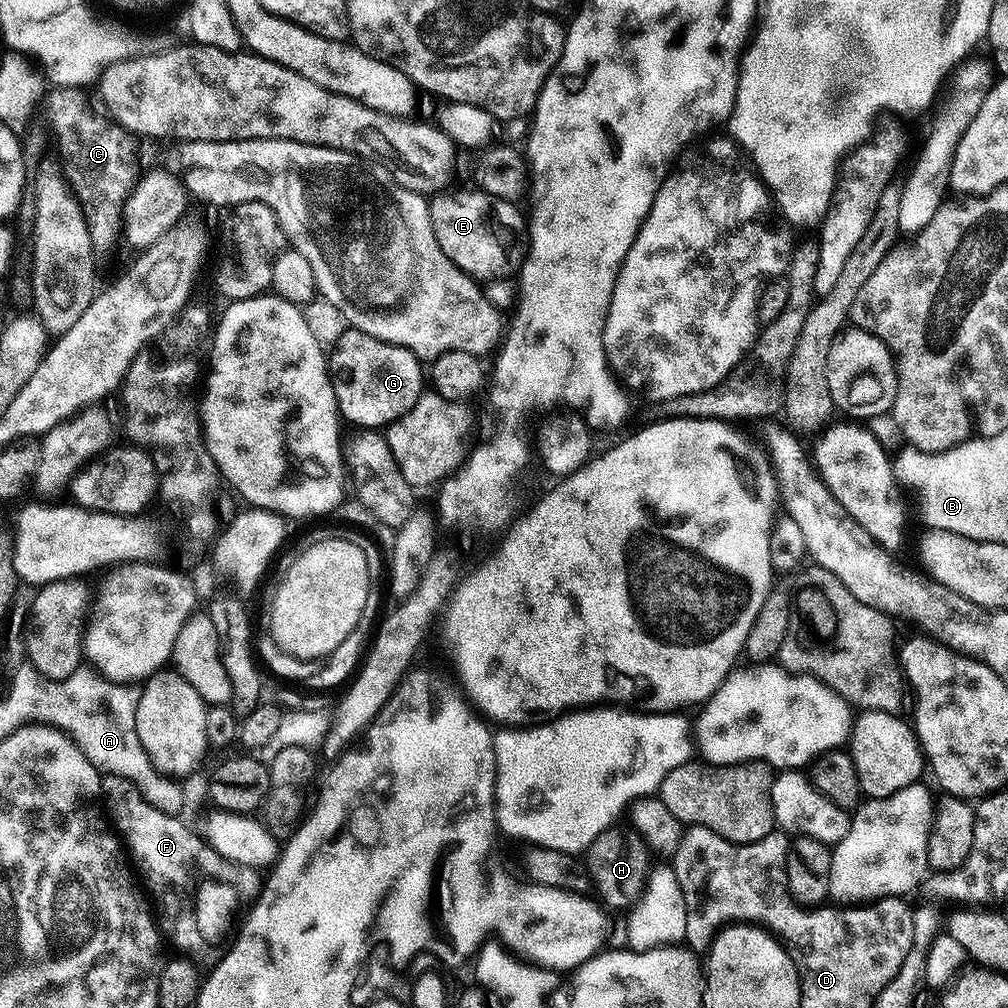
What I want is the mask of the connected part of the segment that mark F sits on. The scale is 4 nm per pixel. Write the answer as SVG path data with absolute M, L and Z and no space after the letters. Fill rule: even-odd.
M105 775L100 782L100 795L103 807L106 809L107 819L110 821L116 835L120 837L123 847L126 849L127 855L130 857L131 863L134 865L135 871L150 897L151 903L155 904L157 900L160 900L160 903L154 906L154 912L156 916L164 912L164 923L158 926L161 933L167 939L169 936L180 947L177 949L188 950L184 948L197 946L198 939L193 904L195 902L196 887L202 880L202 874L208 877L212 872L220 872L220 878L221 876L232 876L232 880L236 880L236 872L232 872L232 868L228 868L228 860L221 859L220 855L206 843L197 831L193 830L191 832L183 824L183 819L180 816L171 816L162 810L158 810L158 806L150 806L150 802L146 802L146 798L140 795L138 786L134 782L122 776ZM168 868L172 868L173 880L168 880Z

